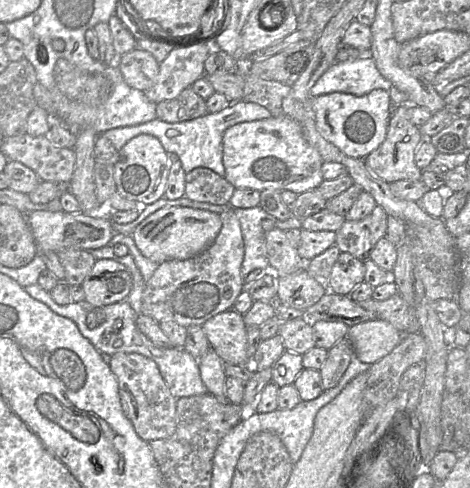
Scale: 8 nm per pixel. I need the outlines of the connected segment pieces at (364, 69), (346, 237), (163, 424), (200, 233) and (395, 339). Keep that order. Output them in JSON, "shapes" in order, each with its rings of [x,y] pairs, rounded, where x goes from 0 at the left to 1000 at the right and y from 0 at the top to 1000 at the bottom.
{"shapes":[[[[785,100],[785,109],[762,121],[713,125],[660,182],[660,195],[666,201],[687,193],[728,189],[772,197],[796,182],[828,189],[832,236],[853,213],[870,211],[868,197],[806,148]]],[[[800,420],[794,432],[770,451],[734,451],[715,475],[713,502],[726,516],[743,518],[777,535],[800,498],[821,482],[826,441]]],[[[253,721],[236,730],[232,752],[251,781],[257,834],[287,885],[306,904],[357,898],[374,881],[374,822],[334,746],[294,723]]],[[[360,422],[317,441],[291,461],[283,490],[298,516],[340,541],[357,533],[398,533],[440,510],[472,463],[468,439],[409,424]]],[[[791,654],[745,670],[738,691],[760,734],[791,748],[826,727],[853,699],[857,684],[834,664]]]]}

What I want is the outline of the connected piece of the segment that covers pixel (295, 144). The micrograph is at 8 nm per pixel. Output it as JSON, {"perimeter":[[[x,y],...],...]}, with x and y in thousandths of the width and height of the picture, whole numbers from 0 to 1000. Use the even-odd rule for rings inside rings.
{"perimeter":[[[594,238],[515,250],[474,275],[479,365],[500,385],[617,389],[640,398],[674,385],[687,371],[685,322],[647,283],[628,246]]]}

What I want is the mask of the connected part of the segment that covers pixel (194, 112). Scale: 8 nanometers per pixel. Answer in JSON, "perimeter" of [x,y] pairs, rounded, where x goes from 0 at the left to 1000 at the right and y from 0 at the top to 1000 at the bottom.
{"perimeter":[[[406,176],[362,205],[332,213],[334,242],[360,250],[409,246],[443,232],[438,205],[421,195]]]}

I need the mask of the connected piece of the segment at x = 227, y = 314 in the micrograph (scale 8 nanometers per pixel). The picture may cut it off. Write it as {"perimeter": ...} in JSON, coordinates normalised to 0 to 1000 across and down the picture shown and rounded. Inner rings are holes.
{"perimeter":[[[496,631],[470,639],[428,666],[447,711],[477,744],[534,746],[526,725],[526,668],[517,645]]]}

